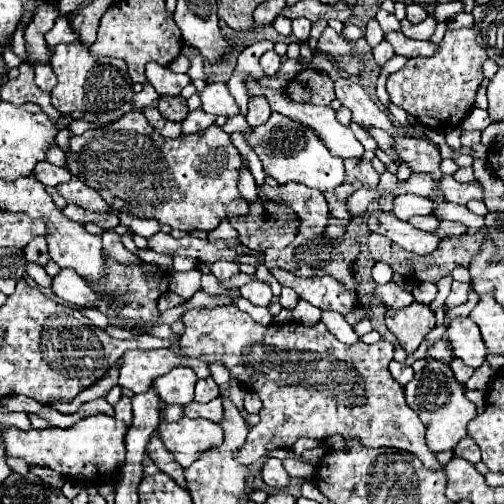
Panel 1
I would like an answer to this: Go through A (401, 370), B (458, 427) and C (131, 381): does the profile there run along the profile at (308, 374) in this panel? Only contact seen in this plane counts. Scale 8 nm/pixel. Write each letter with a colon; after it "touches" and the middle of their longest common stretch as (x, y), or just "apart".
A: touches (393, 376)
B: touches (419, 419)
C: touches (198, 358)

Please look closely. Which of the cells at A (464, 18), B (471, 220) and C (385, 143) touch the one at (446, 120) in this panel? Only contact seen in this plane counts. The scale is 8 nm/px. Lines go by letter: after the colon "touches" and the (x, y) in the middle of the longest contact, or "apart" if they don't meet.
A: touches (460, 27)
B: apart
C: apart

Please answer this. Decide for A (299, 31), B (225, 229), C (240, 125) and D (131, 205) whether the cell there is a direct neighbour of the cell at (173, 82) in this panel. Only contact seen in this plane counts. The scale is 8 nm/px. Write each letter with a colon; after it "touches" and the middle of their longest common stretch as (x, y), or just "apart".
A: apart
B: apart
C: apart
D: apart

